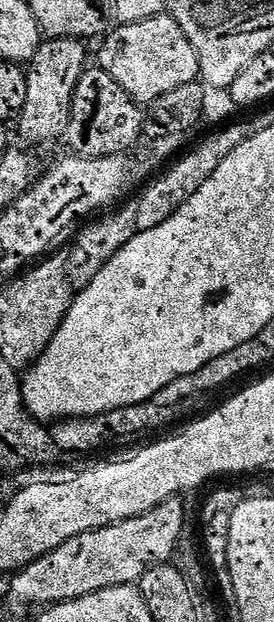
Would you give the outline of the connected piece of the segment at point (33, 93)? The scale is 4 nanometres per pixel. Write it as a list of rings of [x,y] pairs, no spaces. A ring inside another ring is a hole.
[[[48,39],[41,42],[38,53],[30,60],[28,71],[28,89],[26,91],[26,105],[20,110],[18,124],[20,131],[32,143],[48,143],[51,139],[65,138],[72,112],[72,102],[78,89],[78,83],[82,81],[84,72],[89,66],[88,51],[83,42],[78,39]]]

